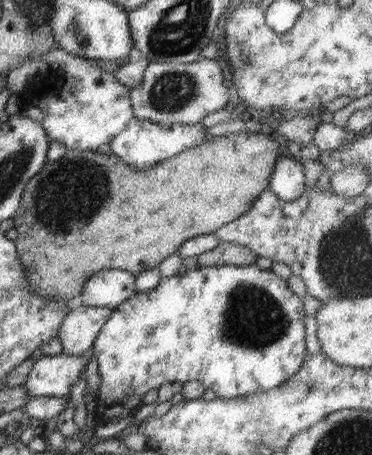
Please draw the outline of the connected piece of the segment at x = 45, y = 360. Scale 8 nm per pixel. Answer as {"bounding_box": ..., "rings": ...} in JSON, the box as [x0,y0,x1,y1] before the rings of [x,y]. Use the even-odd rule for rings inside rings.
{"bounding_box":[23,350,92,397],"rings":[[[91,350],[80,356],[66,356],[63,353],[58,356],[45,355],[35,362],[23,385],[33,397],[67,396],[71,386],[88,368],[92,355]]]}

